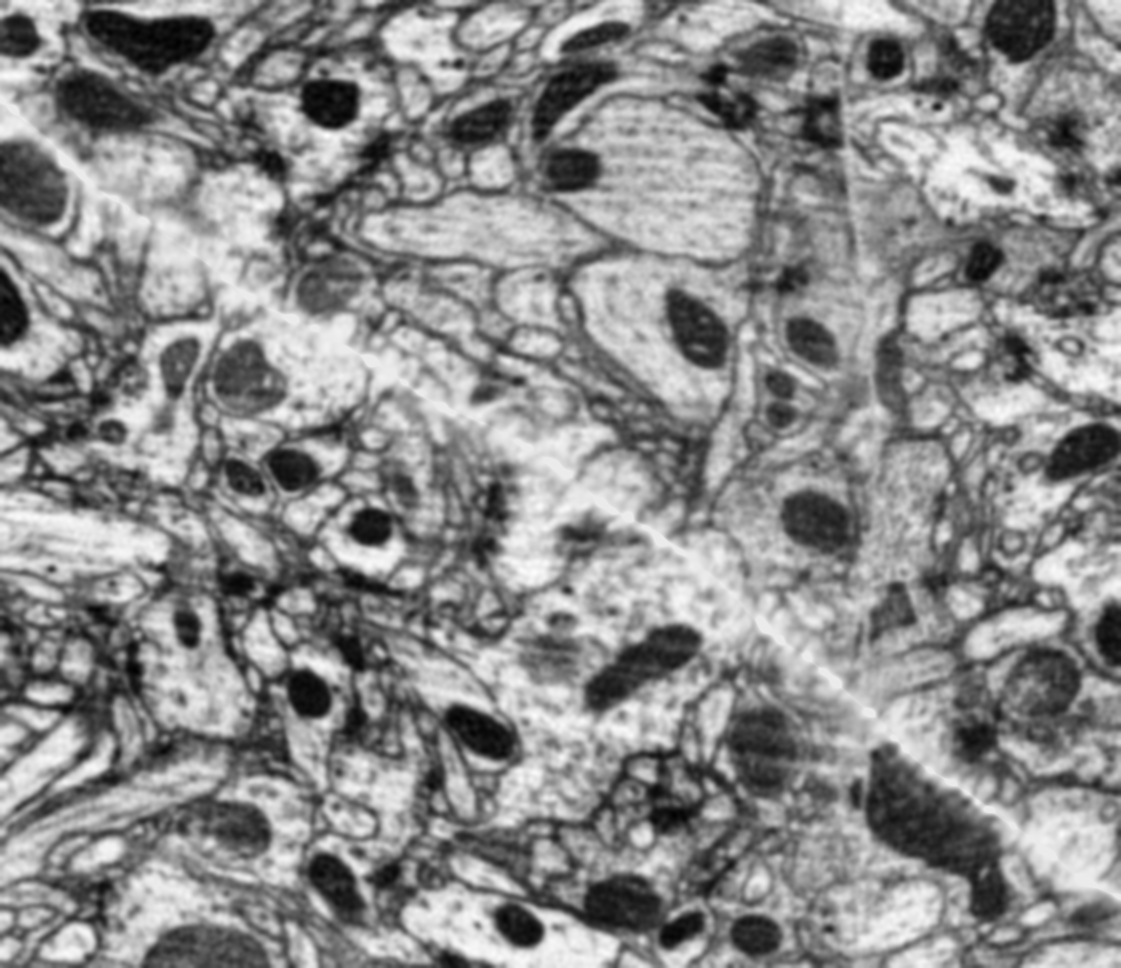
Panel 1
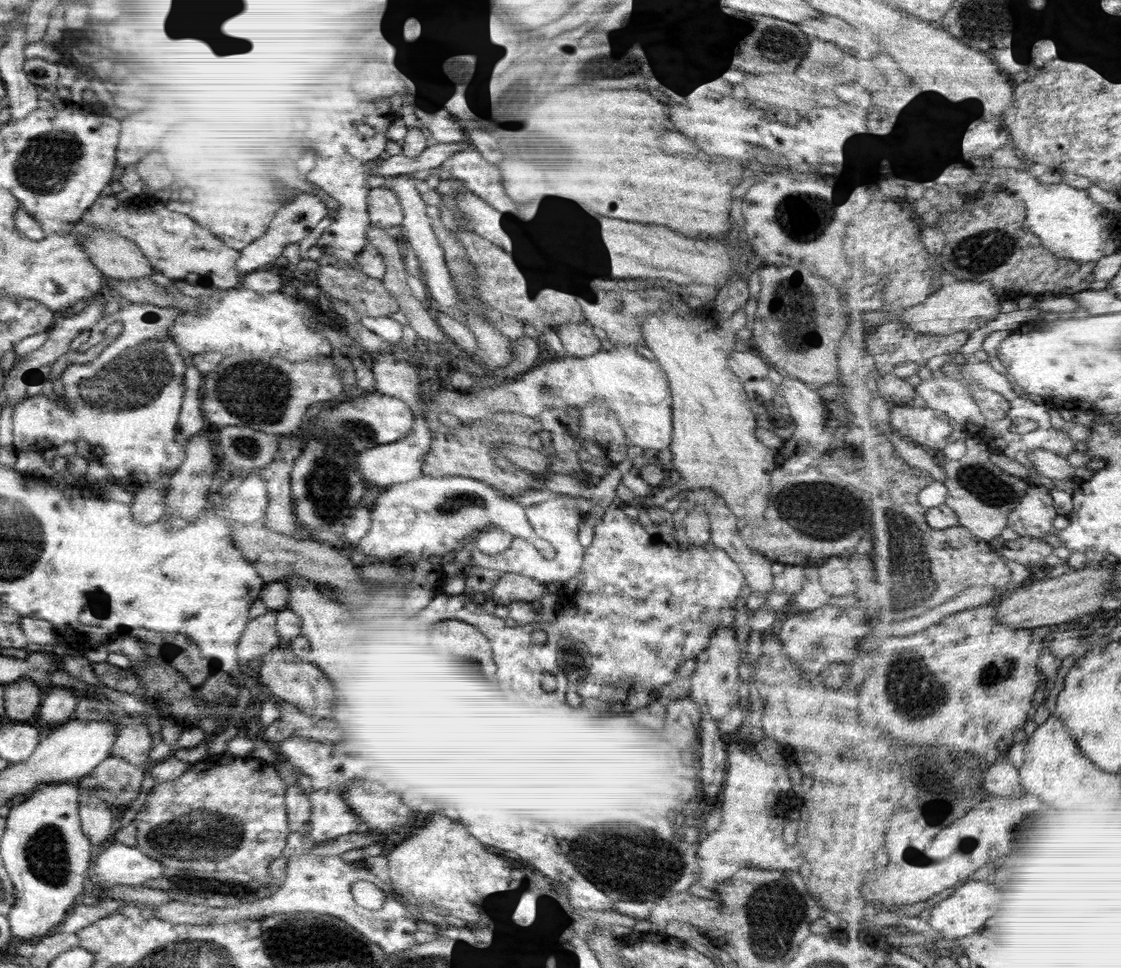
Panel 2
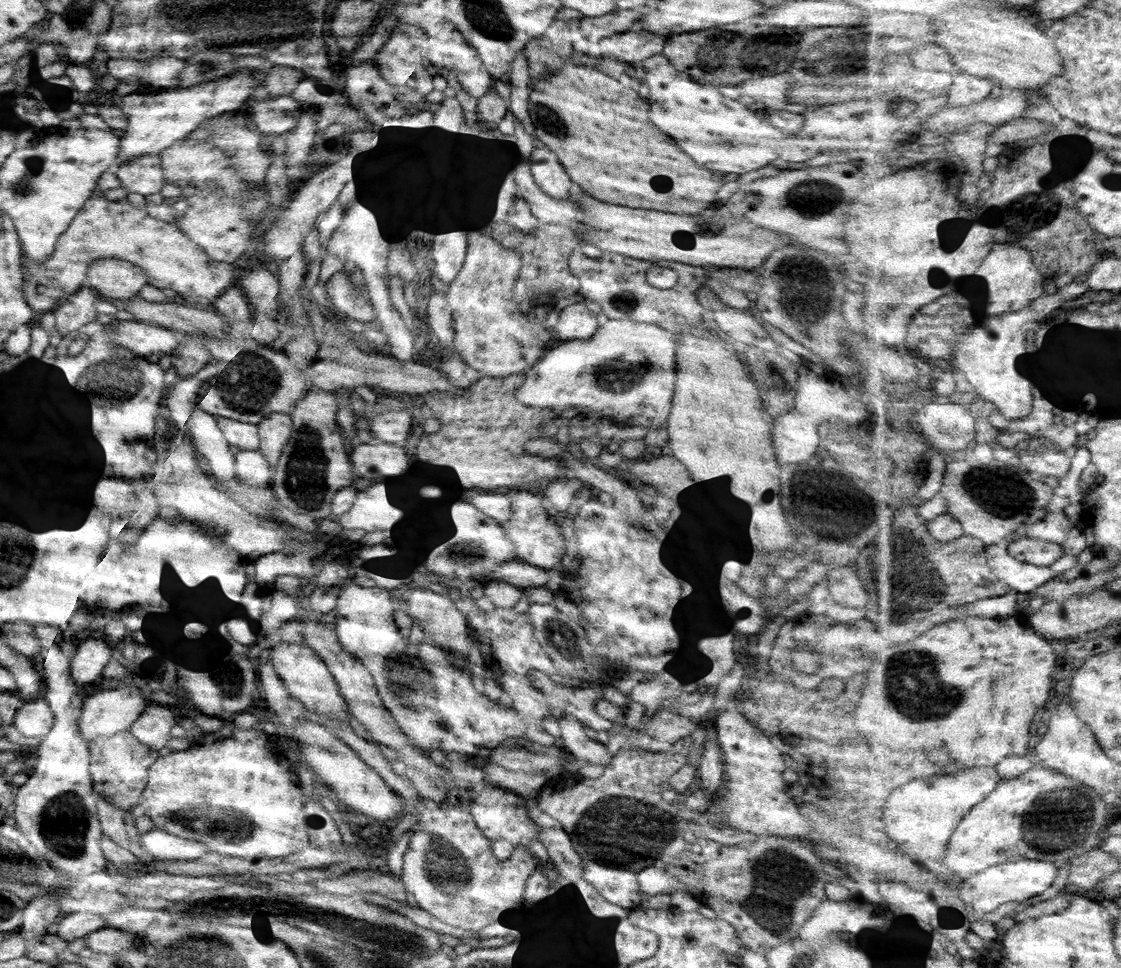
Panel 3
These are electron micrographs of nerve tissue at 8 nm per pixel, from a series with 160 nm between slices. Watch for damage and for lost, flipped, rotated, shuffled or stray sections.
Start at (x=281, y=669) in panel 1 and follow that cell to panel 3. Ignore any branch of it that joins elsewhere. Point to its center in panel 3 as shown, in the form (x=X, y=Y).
(x=306, y=677)

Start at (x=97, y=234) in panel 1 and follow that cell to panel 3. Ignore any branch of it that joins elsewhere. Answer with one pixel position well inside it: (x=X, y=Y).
(x=159, y=121)

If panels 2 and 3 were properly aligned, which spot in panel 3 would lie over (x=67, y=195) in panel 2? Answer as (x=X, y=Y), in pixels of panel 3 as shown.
(x=49, y=212)

